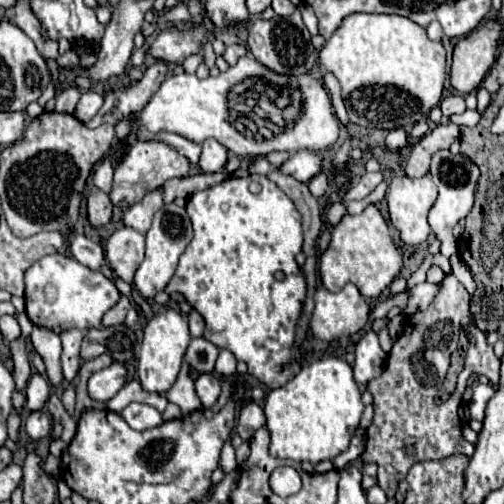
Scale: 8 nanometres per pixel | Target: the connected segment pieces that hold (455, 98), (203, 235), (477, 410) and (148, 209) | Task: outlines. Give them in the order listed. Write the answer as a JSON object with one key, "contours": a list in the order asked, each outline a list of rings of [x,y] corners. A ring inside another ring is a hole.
{"contours":[[[[450,95],[446,99],[440,101],[440,109],[446,117],[452,117],[452,115],[460,115],[466,111],[466,103],[464,103],[464,97],[462,95]]],[[[256,175],[250,181],[246,183],[240,177],[230,177],[188,199],[186,211],[192,221],[194,239],[182,253],[178,269],[166,285],[166,293],[182,293],[204,317],[204,339],[220,349],[232,351],[238,361],[246,361],[248,375],[264,383],[268,389],[276,389],[294,375],[290,367],[294,329],[306,297],[306,281],[294,259],[302,251],[302,221],[290,197],[274,181],[264,175]],[[250,181],[258,181],[262,191],[250,193]],[[276,271],[284,273],[282,281],[274,279]]],[[[474,383],[474,395],[472,395],[472,401],[468,403],[472,419],[476,419],[476,421],[484,419],[484,409],[486,409],[486,403],[490,401],[492,395],[494,395],[494,389],[490,383],[488,385]]],[[[162,187],[146,193],[146,197],[140,203],[134,203],[132,207],[128,207],[124,211],[124,225],[132,227],[140,233],[146,233],[150,229],[152,217],[154,213],[164,205],[164,197],[162,197]]]]}

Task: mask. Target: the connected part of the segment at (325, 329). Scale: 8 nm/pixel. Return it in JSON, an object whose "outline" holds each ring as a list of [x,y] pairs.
{"outline":[[[352,283],[344,285],[338,293],[320,287],[314,295],[314,303],[310,331],[328,343],[358,333],[370,315],[370,305]]]}

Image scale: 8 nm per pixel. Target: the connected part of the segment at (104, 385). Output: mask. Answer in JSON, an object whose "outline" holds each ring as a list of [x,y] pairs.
{"outline":[[[114,361],[110,367],[96,371],[90,379],[88,379],[88,395],[96,401],[110,401],[126,383],[126,367],[124,363]]]}

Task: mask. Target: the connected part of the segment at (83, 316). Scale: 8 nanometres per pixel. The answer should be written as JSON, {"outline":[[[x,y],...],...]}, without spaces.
{"outline":[[[62,253],[46,255],[26,271],[26,313],[34,325],[52,329],[54,333],[62,333],[72,327],[100,327],[102,315],[114,307],[118,299],[120,291],[110,279]]]}

